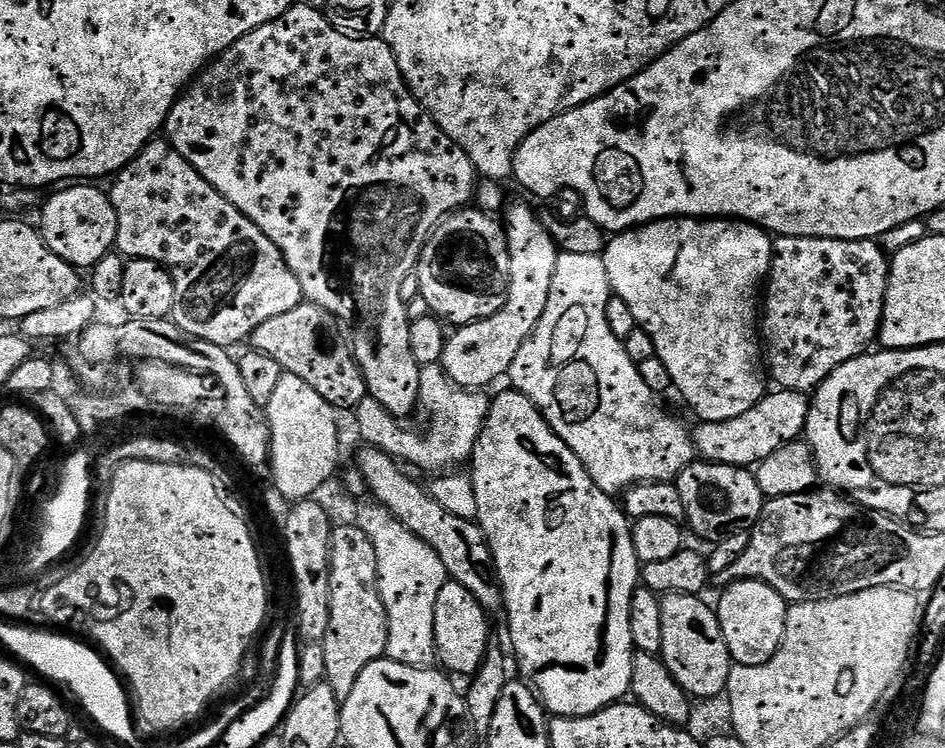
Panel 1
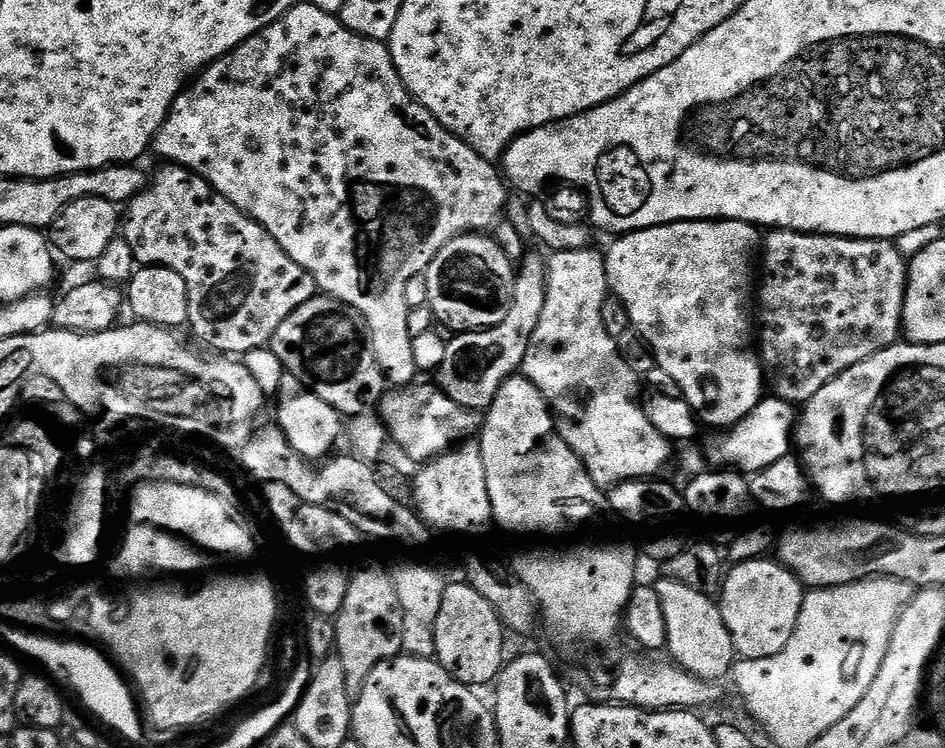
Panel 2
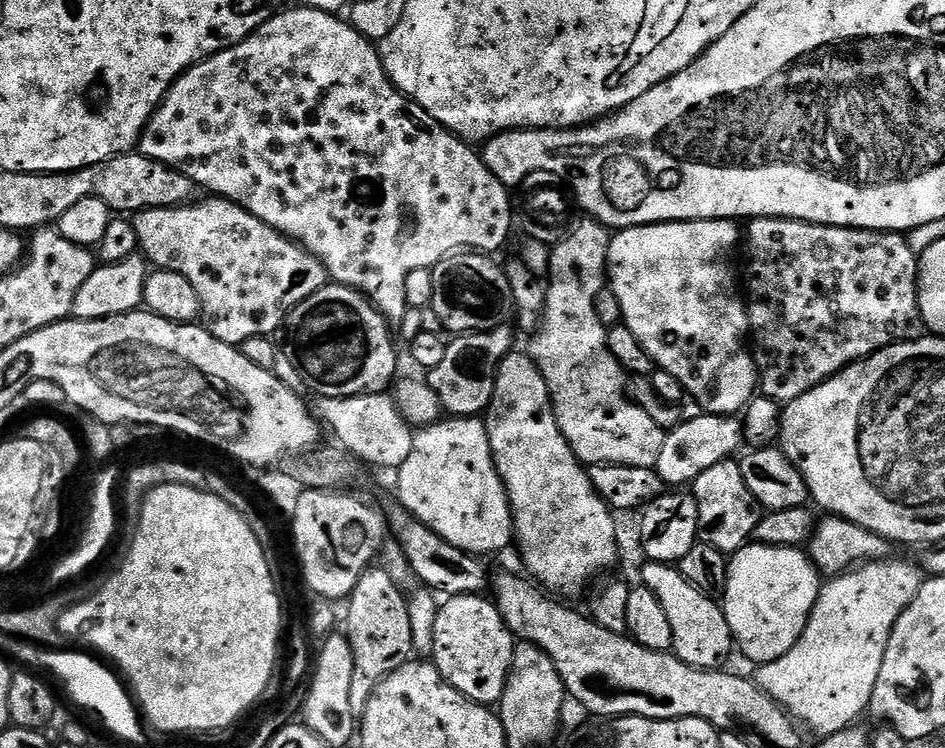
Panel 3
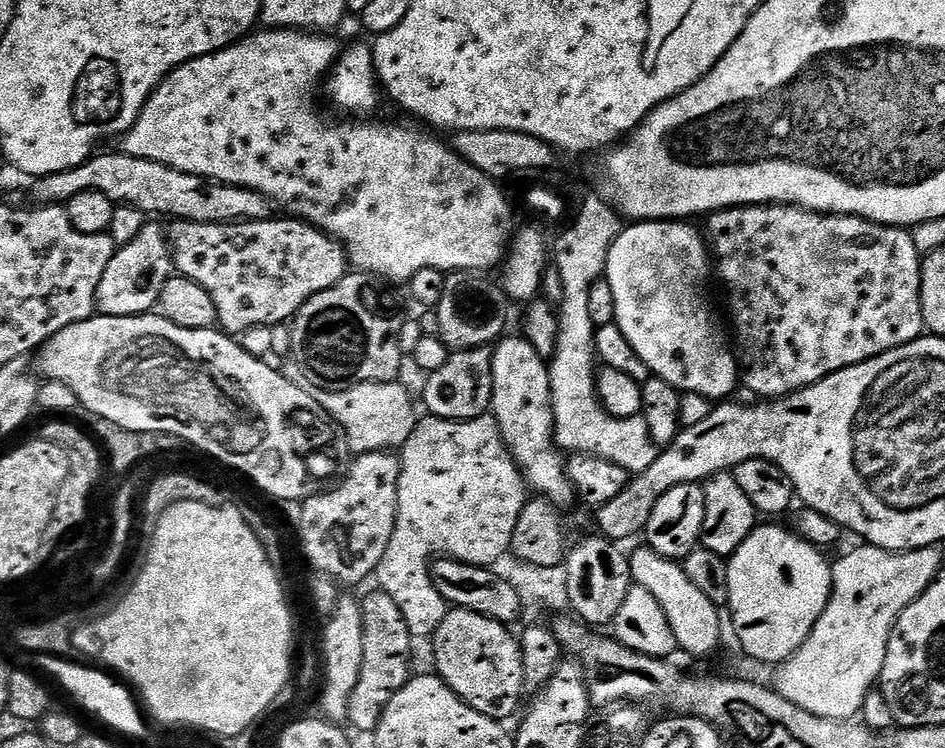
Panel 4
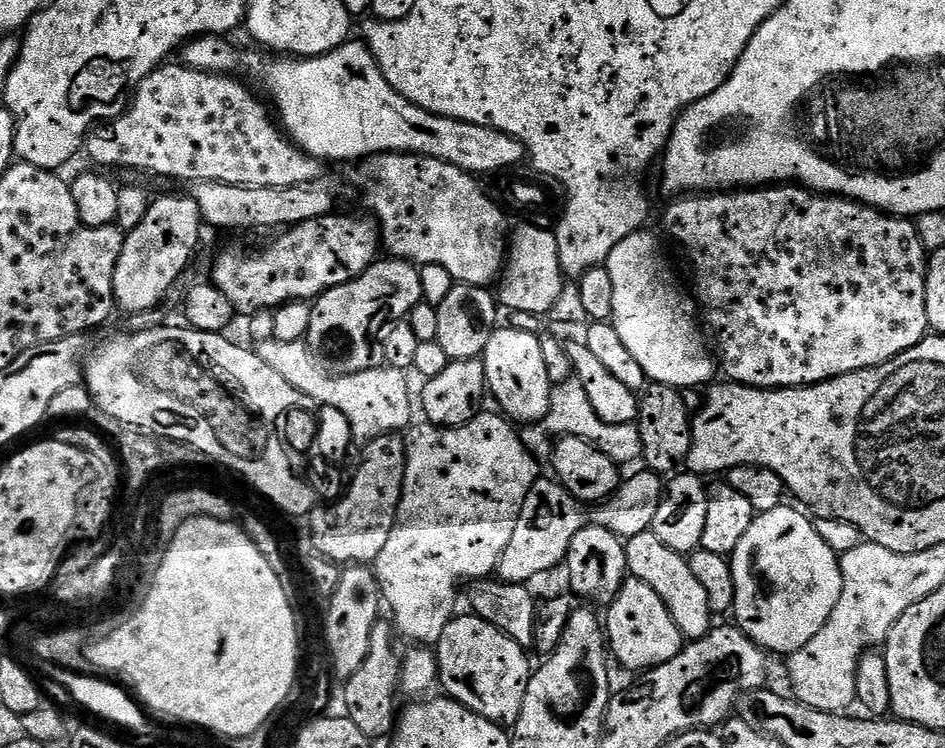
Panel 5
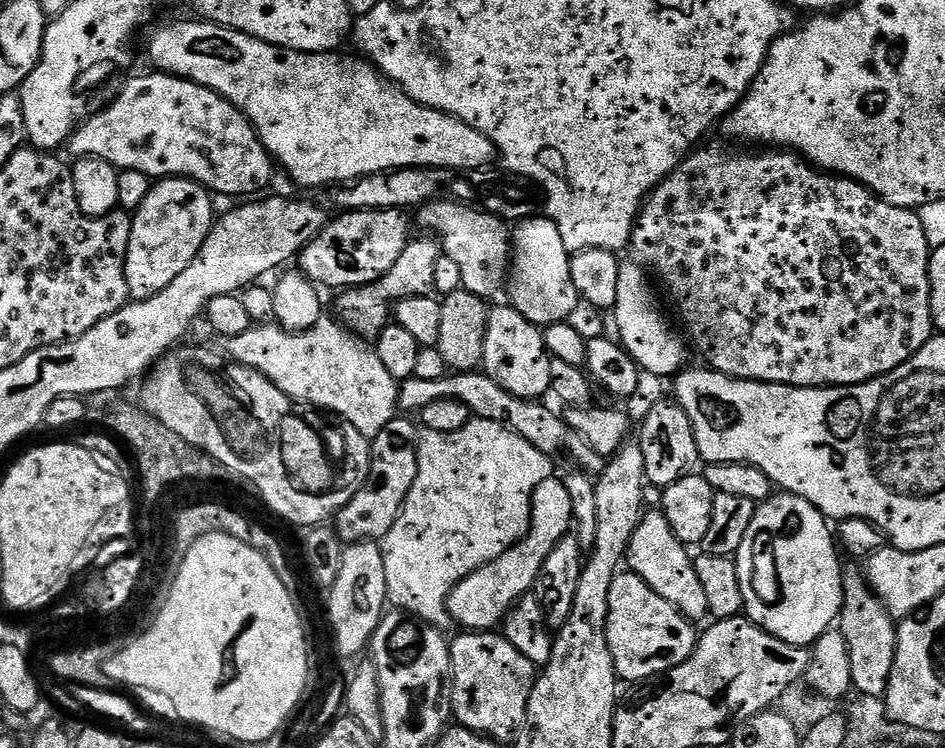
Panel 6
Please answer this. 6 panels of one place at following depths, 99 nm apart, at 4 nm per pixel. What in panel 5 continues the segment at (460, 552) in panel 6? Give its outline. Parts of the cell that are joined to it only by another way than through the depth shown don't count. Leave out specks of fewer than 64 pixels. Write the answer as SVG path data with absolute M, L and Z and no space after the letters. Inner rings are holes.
M481 411L479 416L457 428L440 428L436 424L416 422L406 432L406 478L402 486L402 498L398 506L394 530L390 530L390 538L386 538L386 546L374 562L374 571L376 580L380 583L383 603L387 607L388 604L392 607L391 619L394 621L395 631L403 639L405 636L408 640L416 640L412 642L420 646L435 646L442 638L442 630L446 630L446 626L457 615L456 587L460 583L463 585L465 582L483 580L495 573L498 562L502 558L502 550L506 550L511 536L514 535L514 526L518 526L518 518L522 514L526 494L530 494L530 486L534 486L534 482L538 479L538 472L536 472L538 461L520 441L520 432L503 415L493 412Z

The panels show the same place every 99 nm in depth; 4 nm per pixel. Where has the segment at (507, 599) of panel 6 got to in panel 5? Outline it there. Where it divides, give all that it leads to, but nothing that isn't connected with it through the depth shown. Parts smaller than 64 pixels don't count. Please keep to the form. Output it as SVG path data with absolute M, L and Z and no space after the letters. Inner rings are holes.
M641 470L637 476L632 476L623 481L621 487L616 489L616 493L609 496L595 509L596 512L592 517L588 517L585 505L579 500L575 500L566 489L563 488L555 479L538 478L534 482L534 486L530 486L530 494L526 494L526 502L522 506L522 514L518 518L518 526L514 526L514 535L511 536L506 550L502 550L502 558L498 562L495 575L499 577L505 584L528 584L532 582L535 576L540 576L543 572L548 572L551 568L558 569L565 563L565 556L570 548L570 542L574 539L574 534L578 534L578 530L591 523L606 530L613 532L616 536L627 538L637 536L643 532L649 531L654 522L654 514L658 514L658 506L662 499L662 480L661 477L647 470Z

